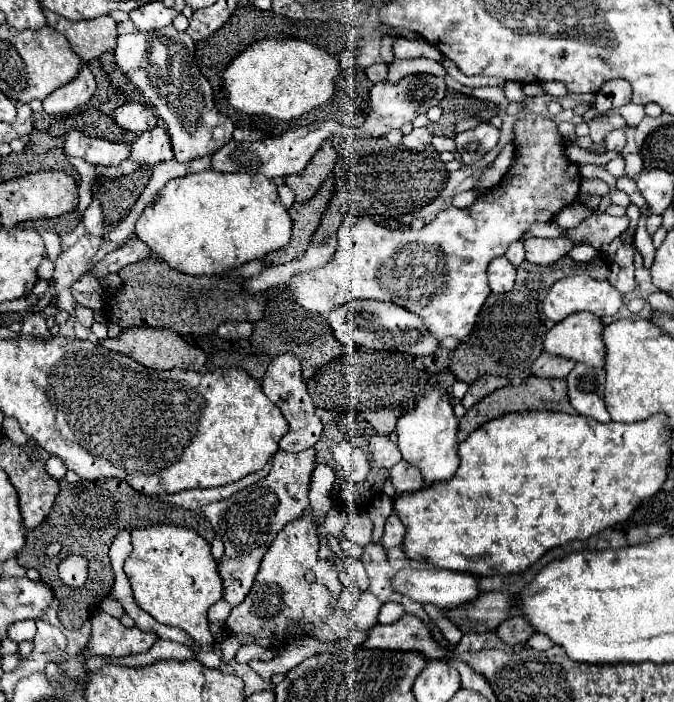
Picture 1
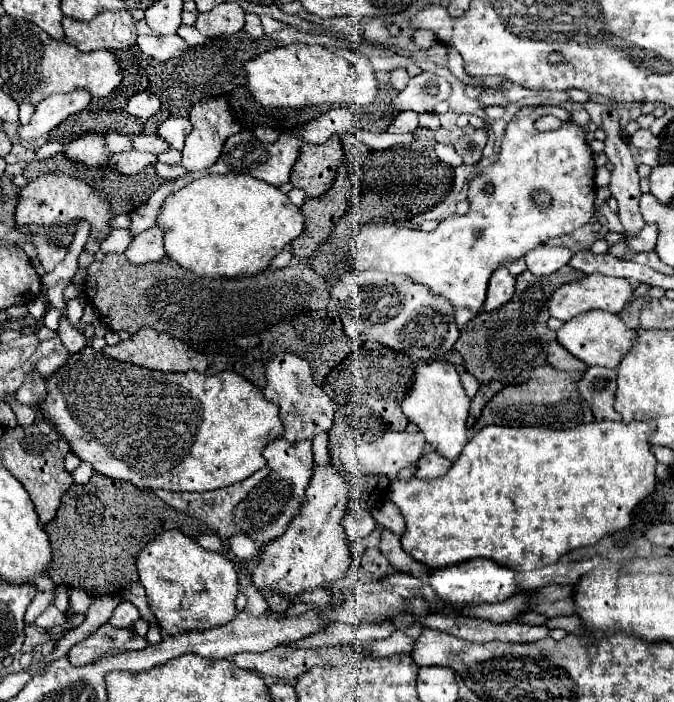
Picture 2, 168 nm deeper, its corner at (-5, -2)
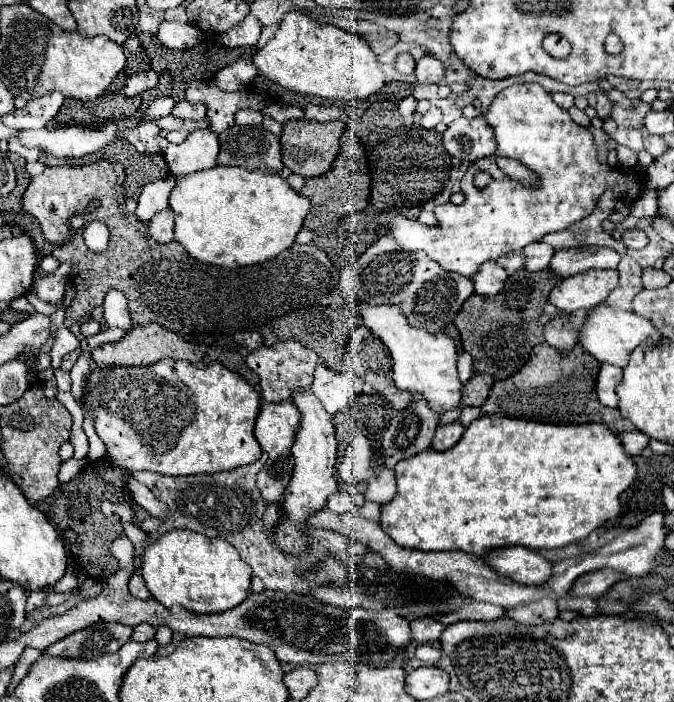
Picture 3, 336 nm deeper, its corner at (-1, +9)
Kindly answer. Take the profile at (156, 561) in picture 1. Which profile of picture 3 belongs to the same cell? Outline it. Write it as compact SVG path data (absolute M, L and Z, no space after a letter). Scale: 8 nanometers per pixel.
M170 530L154 540L142 556L142 578L152 598L164 608L182 606L194 614L218 614L248 598L250 566L222 538L208 538L192 530Z

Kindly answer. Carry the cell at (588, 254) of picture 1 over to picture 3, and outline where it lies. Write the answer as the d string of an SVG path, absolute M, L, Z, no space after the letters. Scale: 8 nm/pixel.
M574 246L574 248L558 250L550 260L550 268L560 278L566 278L570 274L578 274L584 270L616 268L618 262L620 262L620 256L614 248L608 248L608 246Z

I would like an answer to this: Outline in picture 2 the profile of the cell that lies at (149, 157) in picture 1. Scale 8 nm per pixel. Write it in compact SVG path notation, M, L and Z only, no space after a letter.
M166 119L158 127L158 135L170 143L170 149L182 149L184 139L192 131L192 123L188 119Z

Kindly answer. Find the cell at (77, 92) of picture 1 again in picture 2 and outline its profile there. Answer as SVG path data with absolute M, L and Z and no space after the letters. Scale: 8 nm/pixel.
M74 91L70 95L46 97L36 105L30 123L18 127L18 135L22 141L44 139L56 125L60 125L66 117L80 113L88 103L90 103L88 91Z

